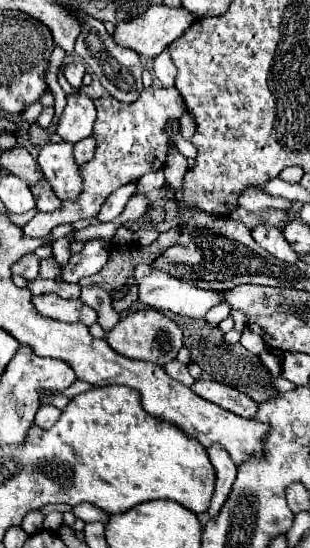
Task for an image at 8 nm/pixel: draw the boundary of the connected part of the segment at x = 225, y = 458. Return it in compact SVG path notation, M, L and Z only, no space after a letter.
M209 445L207 447L207 455L215 467L215 473L217 473L217 481L215 481L215 493L213 493L213 499L211 499L211 505L205 513L205 519L209 517L215 517L215 513L219 513L219 509L223 507L223 501L227 499L227 493L235 481L235 475L237 475L237 467L233 463L233 459L229 457L229 453L221 447L221 445Z

